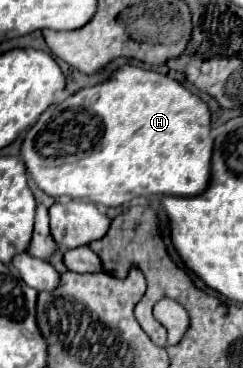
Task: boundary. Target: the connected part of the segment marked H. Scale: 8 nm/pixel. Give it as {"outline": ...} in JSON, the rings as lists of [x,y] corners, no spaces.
{"outline":[[[124,65],[106,83],[82,89],[70,99],[48,107],[28,131],[20,157],[46,195],[68,195],[96,205],[120,207],[136,197],[196,197],[204,193],[210,183],[212,143],[210,111],[200,97],[166,75]]]}

